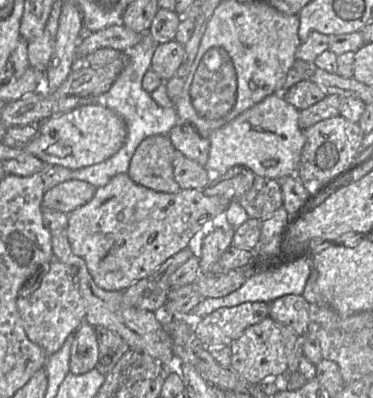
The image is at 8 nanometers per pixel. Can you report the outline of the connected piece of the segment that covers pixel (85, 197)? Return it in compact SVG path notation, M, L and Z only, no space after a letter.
M70 179L46 190L42 207L69 214L88 203L95 195L96 189L86 181Z

